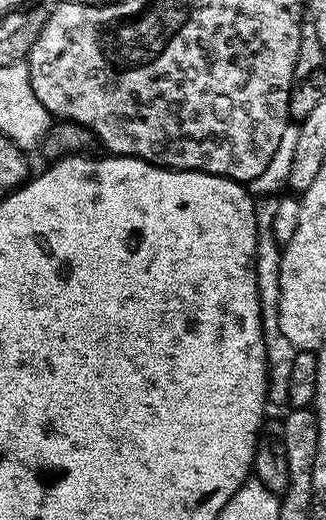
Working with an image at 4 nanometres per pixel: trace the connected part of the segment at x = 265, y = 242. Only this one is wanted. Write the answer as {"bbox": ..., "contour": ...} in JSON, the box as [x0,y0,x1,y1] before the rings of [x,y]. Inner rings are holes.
{"bbox":[253,194,298,409],"contour":[[[270,194],[262,196],[254,203],[255,226],[257,227],[257,245],[253,270],[257,274],[257,289],[261,291],[261,329],[265,339],[265,353],[267,354],[267,370],[269,371],[268,403],[277,408],[284,409],[289,404],[291,394],[291,373],[298,349],[283,335],[279,327],[279,266],[283,246],[275,238],[274,217],[278,197]]]}

